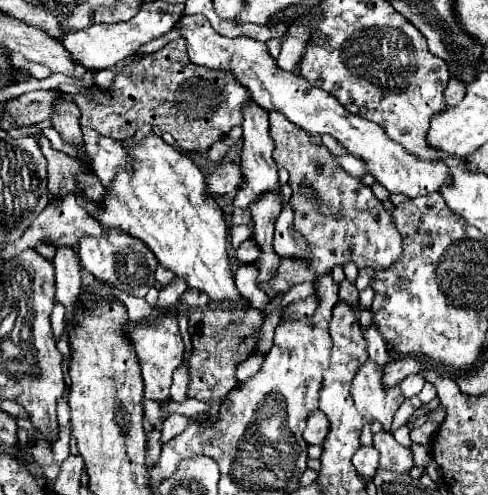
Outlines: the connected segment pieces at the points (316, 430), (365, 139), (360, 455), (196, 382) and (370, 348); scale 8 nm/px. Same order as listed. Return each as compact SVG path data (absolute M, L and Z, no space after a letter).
M315 410L309 418L307 418L307 428L303 432L303 438L307 444L317 444L323 446L325 438L327 438L327 416L321 410Z
M183 16L181 22L177 24L181 28L183 38L187 40L187 52L191 62L215 70L223 70L229 74L235 74L239 82L251 92L253 100L263 106L265 110L279 110L287 120L297 124L299 128L307 130L313 136L321 134L331 134L335 136L347 150L349 154L361 156L367 162L367 170L377 178L379 184L383 184L389 192L393 194L405 194L409 198L417 198L429 192L437 192L443 184L451 182L449 170L441 162L431 162L431 160L421 160L383 132L381 126L377 126L371 120L359 118L345 110L331 94L325 90L319 90L317 86L311 86L307 80L299 78L293 72L283 72L271 54L265 50L265 42L257 42L253 38L227 38L221 36L211 28L207 18L199 16Z
M361 446L351 462L361 478L371 478L379 466L379 452L373 446Z
M205 308L189 314L189 334L193 340L193 354L189 358L189 370L193 382L189 386L189 398L213 402L213 408L207 414L207 418L217 416L217 400L225 398L231 392L231 388L237 386L237 378L235 378L237 366L257 352L259 334L263 330L265 320L267 316L263 316L263 312L257 308L247 312L233 312L233 314L223 308L215 308L215 310Z
M371 324L365 332L365 340L367 340L367 352L369 352L369 360L373 360L375 364L385 366L389 362L389 354L387 354L387 344L381 338L379 330L375 324Z

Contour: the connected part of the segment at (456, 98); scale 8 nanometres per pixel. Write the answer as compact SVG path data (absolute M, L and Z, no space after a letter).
M451 78L451 82L449 82L449 86L447 86L447 90L445 90L445 100L447 100L447 106L457 106L463 98L465 98L465 84L463 82L459 82L459 80L455 80L455 78Z

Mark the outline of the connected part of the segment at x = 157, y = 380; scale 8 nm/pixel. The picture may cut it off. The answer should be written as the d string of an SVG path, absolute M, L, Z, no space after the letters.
M169 314L151 324L145 324L145 328L131 328L129 338L141 364L141 374L145 382L145 399L161 401L169 399L173 370L183 360L183 338L179 334L179 326L175 326L175 316Z

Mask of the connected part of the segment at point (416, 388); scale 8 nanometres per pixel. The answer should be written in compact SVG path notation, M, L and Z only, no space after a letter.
M411 374L411 376L407 376L401 382L401 392L403 392L405 398L411 398L411 396L415 396L415 394L421 392L423 384L425 384L425 378L421 374Z

